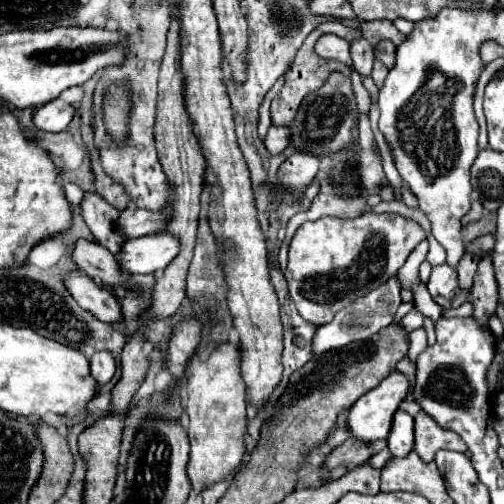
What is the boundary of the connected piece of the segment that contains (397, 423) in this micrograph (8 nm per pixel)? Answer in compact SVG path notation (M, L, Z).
M403 410L395 412L387 446L393 456L405 456L407 452L413 450L413 418L407 412Z

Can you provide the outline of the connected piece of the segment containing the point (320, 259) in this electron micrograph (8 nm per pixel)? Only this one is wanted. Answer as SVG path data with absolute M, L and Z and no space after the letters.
M367 212L353 220L325 216L315 222L305 222L303 226L299 226L299 230L295 232L295 236L289 244L289 264L287 264L287 272L285 272L285 280L289 284L289 294L299 310L299 314L315 326L327 324L335 316L335 312L353 304L357 298L365 296L367 292L371 292L373 288L377 288L379 284L383 284L385 280L395 276L397 270L405 264L411 250L423 238L425 238L425 232L421 230L421 226L417 226L415 222L411 222L399 214L389 214L389 212L383 212L383 214Z

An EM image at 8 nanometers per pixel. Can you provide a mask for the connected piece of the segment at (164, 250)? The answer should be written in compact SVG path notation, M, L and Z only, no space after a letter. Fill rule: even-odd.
M151 234L127 240L117 262L125 274L151 274L163 270L179 252L179 240L167 234Z

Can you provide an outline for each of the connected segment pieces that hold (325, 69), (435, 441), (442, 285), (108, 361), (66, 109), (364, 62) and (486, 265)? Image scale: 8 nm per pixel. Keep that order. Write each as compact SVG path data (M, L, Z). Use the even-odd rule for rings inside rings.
M305 40L303 46L301 46L299 52L297 52L293 64L291 64L291 70L289 70L287 76L285 76L285 86L283 86L283 90L281 90L281 92L273 98L273 102L271 102L271 122L273 122L273 126L289 126L291 120L295 118L295 112L297 112L301 100L303 100L309 92L315 92L317 88L321 88L321 86L325 84L325 80L329 78L331 72L341 72L341 74L347 76L351 70L349 70L345 64L339 64L339 62L333 62L333 60L331 60L331 62L321 60L321 58L317 56L317 52L315 52L315 40Z
M419 412L415 416L415 452L425 462L431 462L437 450L467 452L467 446L455 432L441 428L431 416Z
M447 264L433 268L431 278L427 280L427 288L441 308L457 308L469 298L469 292L463 292L457 284L457 272Z
M99 352L91 358L91 376L99 386L107 384L115 376L115 358L111 352Z
M51 100L35 110L33 124L37 130L43 130L43 132L61 132L67 128L73 114L75 110L71 104L63 100Z
M359 36L351 42L351 58L353 58L353 66L359 74L371 74L371 68L373 68L373 48L371 44Z
M485 256L479 260L475 282L471 288L471 302L475 306L473 316L477 320L483 320L483 324L487 324L487 318L495 312L497 300L499 300L499 286L495 280L493 262L491 256Z

